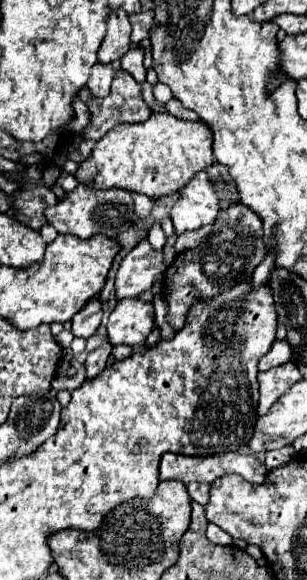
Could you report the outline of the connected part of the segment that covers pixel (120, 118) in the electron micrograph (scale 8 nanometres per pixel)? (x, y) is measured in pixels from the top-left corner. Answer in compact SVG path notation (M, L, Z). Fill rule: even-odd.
M118 70L118 74L114 76L114 84L110 88L110 94L106 98L98 98L98 96L92 96L92 100L88 102L88 110L90 110L90 124L82 130L82 142L76 144L66 156L68 160L74 160L74 162L82 162L94 148L94 144L110 130L114 128L116 124L122 124L122 122L130 122L130 124L136 124L136 122L146 122L148 116L152 114L152 110L144 104L142 100L142 92L140 92L140 84L124 70Z

